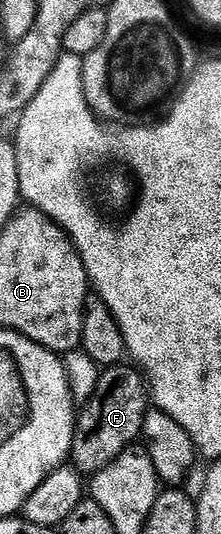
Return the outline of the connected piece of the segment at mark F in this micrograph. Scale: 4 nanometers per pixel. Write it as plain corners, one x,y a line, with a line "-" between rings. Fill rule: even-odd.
108,366
99,376
93,399
78,414
71,461
85,475
103,470
122,450
130,448
141,436
151,400
144,374
134,366
-
136,439
136,441
134,441

